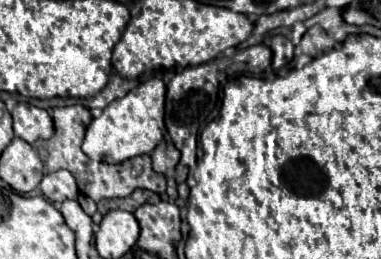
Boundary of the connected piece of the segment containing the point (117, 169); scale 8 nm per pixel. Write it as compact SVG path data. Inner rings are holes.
M66 106L66 108L54 108L52 112L54 124L56 124L56 134L48 140L40 140L34 144L36 152L40 154L46 172L56 172L60 168L70 170L72 176L78 182L78 190L86 196L90 196L94 202L100 202L102 198L124 198L130 196L136 188L146 188L154 190L158 194L166 192L166 178L158 172L152 170L152 160L150 156L136 156L132 160L120 162L120 164L104 164L104 162L92 162L84 152L82 152L82 140L84 132L92 120L90 110L84 106ZM136 164L140 164L140 170L136 170Z

